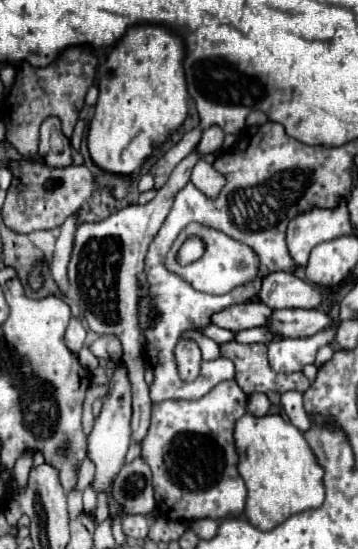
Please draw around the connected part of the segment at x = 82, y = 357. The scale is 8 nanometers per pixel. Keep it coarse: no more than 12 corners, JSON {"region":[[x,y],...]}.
{"region":[[89,347],[79,351],[79,361],[91,371],[99,365],[99,359]]}

